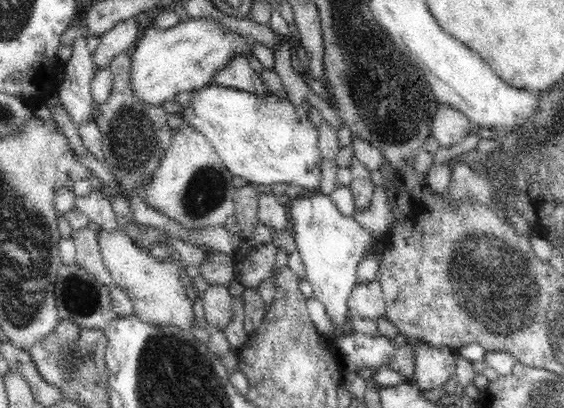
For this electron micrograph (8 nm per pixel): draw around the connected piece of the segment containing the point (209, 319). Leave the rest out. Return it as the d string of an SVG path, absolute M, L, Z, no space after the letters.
M223 284L202 286L199 303L203 305L208 329L225 329L232 317L231 294Z

